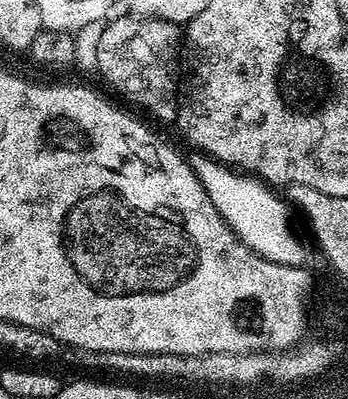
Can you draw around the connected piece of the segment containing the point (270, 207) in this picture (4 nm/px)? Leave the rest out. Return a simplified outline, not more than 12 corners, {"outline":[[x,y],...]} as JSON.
{"outline":[[206,153],[187,164],[247,248],[304,267],[290,207]]}

